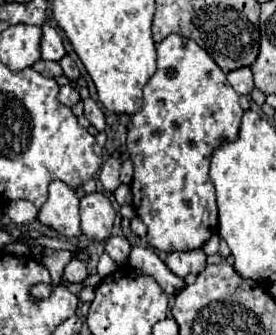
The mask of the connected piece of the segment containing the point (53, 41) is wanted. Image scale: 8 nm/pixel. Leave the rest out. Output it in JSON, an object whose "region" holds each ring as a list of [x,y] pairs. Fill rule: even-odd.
{"region":[[[43,24],[41,56],[43,56],[43,60],[55,60],[55,62],[59,62],[59,60],[65,56],[63,40],[61,40],[61,36],[57,34],[57,30],[51,28],[49,24]]]}

